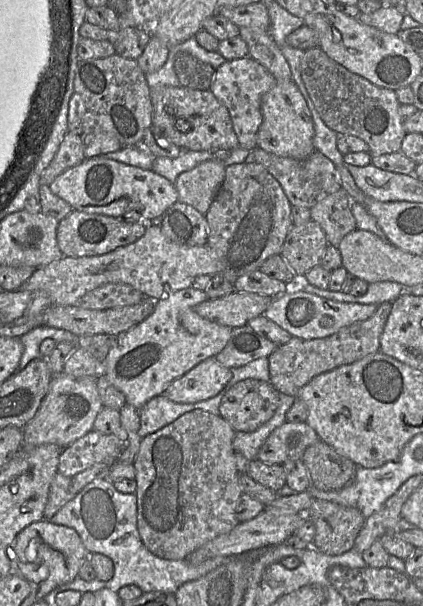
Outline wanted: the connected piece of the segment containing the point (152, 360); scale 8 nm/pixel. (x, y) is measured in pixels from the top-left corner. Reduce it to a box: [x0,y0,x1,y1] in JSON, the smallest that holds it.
[101,287,232,411]

